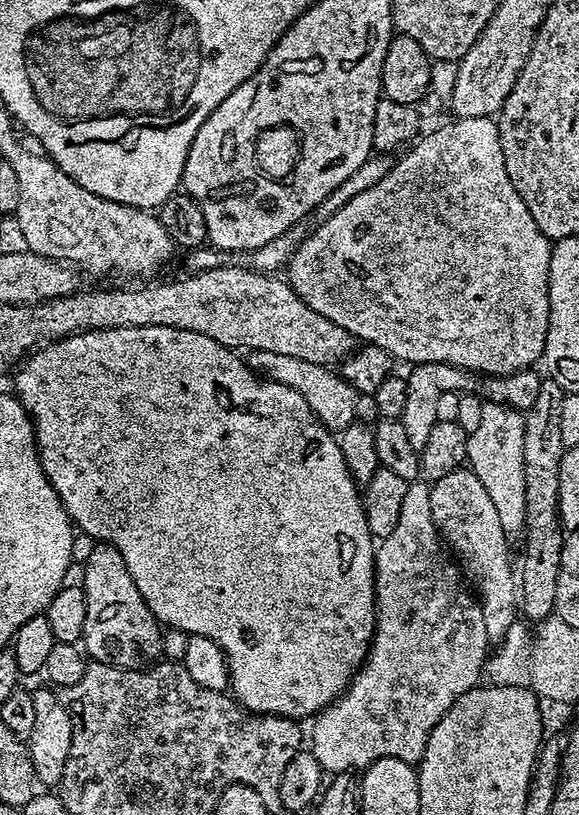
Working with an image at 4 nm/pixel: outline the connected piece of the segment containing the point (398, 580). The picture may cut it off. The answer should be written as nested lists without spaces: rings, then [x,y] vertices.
[[[409,483],[406,498],[402,498],[402,510],[398,514],[398,526],[394,526],[394,531],[386,539],[379,541],[376,548],[376,628],[372,631],[372,643],[369,644],[368,654],[356,675],[353,676],[352,683],[328,707],[318,713],[314,720],[316,725],[312,728],[310,755],[320,763],[321,769],[325,773],[348,774],[356,770],[352,768],[363,770],[378,758],[400,758],[402,762],[407,764],[419,765],[426,750],[426,742],[430,738],[434,726],[438,726],[440,719],[447,714],[450,706],[454,706],[454,702],[458,702],[458,698],[462,698],[462,694],[466,694],[481,683],[482,673],[486,668],[486,655],[490,650],[486,626],[482,622],[482,610],[477,597],[466,587],[465,581],[462,579],[461,569],[450,559],[449,553],[441,541],[440,533],[436,530],[436,523],[430,514],[431,493],[432,489],[427,483]]]

